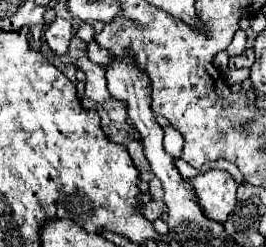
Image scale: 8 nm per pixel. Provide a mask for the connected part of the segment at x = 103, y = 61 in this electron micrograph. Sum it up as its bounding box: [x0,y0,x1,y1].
[87,40,111,66]

